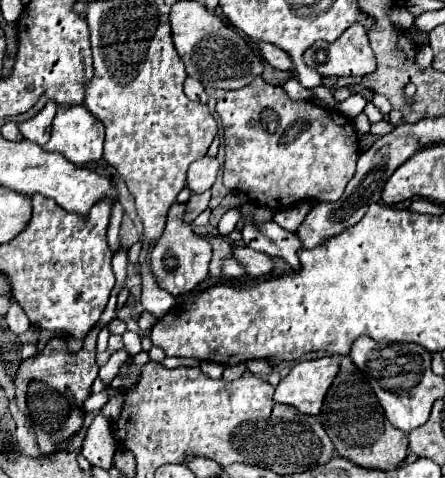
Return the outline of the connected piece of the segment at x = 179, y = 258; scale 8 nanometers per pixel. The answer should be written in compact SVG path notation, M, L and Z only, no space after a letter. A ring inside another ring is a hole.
M172 205L170 207L164 233L156 241L156 245L150 253L150 265L152 265L152 271L158 279L158 285L174 297L192 291L194 287L198 287L208 277L208 263L212 257L210 243L206 239L200 239L192 231L192 225L186 225L182 221L182 215L184 215L184 205Z

